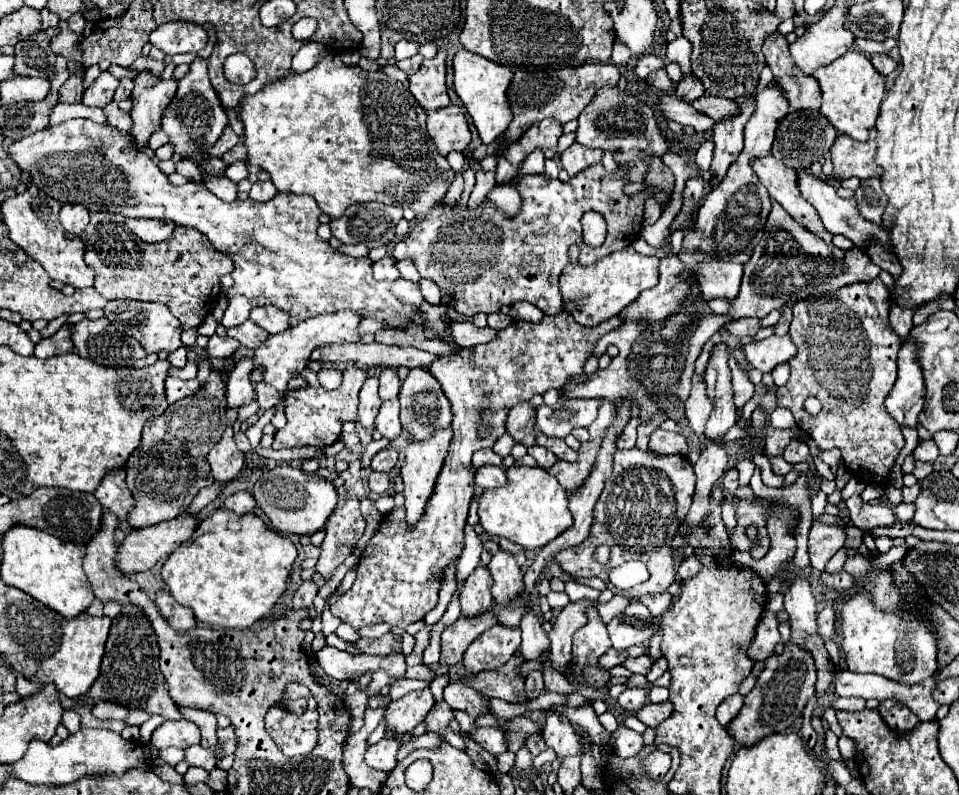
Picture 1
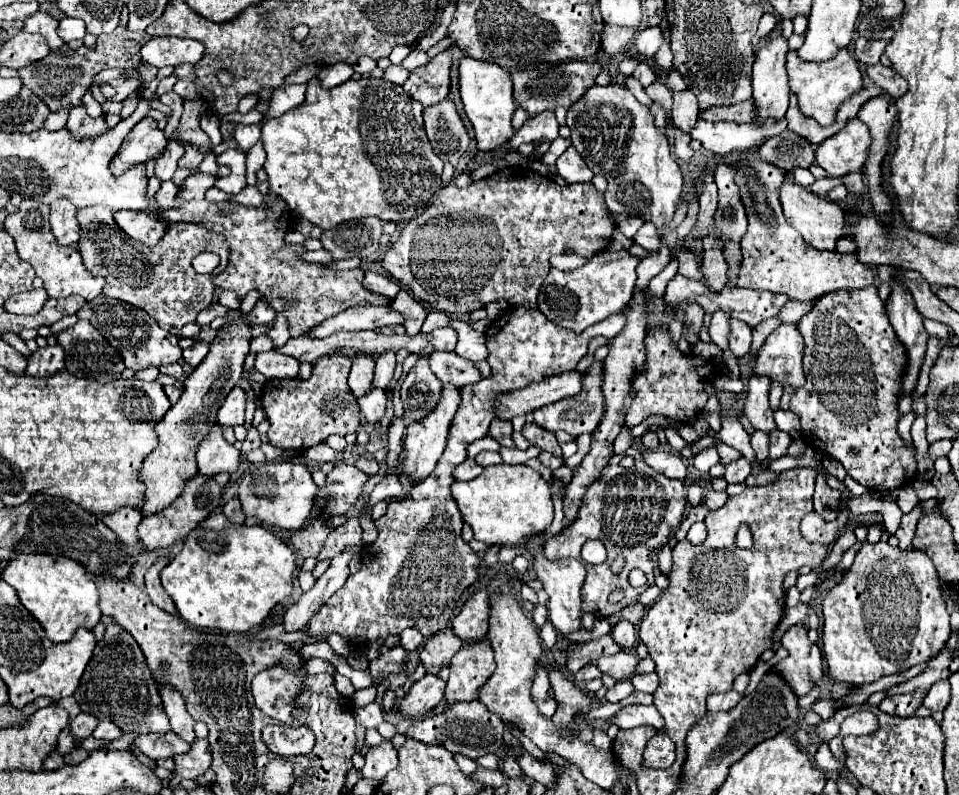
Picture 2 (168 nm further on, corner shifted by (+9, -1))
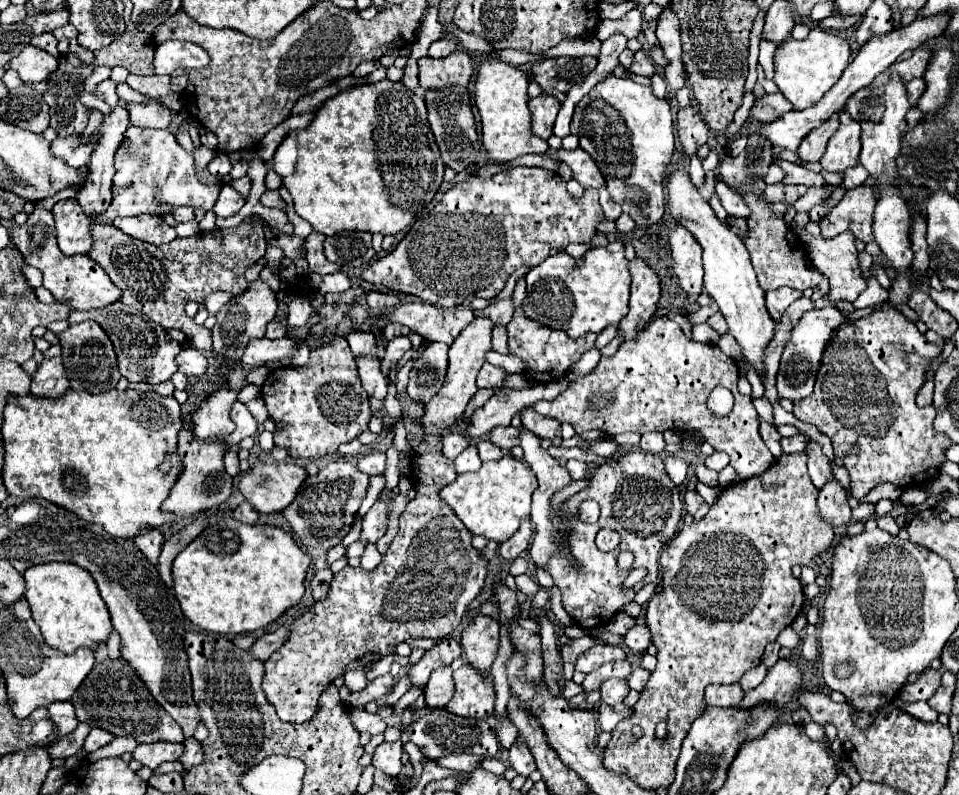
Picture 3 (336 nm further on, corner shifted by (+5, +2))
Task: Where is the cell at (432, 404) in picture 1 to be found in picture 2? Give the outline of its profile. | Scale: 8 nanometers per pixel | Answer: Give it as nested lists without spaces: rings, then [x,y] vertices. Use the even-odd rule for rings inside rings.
[[[419,357],[417,365],[409,371],[401,383],[401,401],[407,421],[419,421],[433,411],[441,399],[443,383],[435,377],[427,357]]]

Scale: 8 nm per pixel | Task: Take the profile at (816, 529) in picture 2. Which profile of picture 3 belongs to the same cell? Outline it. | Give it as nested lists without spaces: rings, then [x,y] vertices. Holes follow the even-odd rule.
[[[831,478],[829,484],[825,484],[819,490],[817,498],[819,516],[823,522],[827,522],[831,528],[841,528],[851,522],[851,508],[847,504],[847,492],[841,488],[841,484]]]

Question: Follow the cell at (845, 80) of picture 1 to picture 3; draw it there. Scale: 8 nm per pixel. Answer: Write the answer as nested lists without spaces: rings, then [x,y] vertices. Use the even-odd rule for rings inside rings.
[[[813,28],[805,40],[787,40],[781,48],[775,50],[775,78],[781,94],[793,104],[795,110],[805,110],[817,104],[825,92],[837,82],[837,76],[847,68],[851,58],[851,48],[845,38],[839,38],[831,32]]]

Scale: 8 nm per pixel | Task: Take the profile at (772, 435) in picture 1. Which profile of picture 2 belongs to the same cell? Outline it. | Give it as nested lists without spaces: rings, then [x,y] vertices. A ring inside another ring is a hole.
[[[753,373],[749,379],[749,385],[747,385],[745,407],[743,407],[743,413],[751,421],[751,425],[755,429],[761,429],[763,433],[777,429],[777,425],[773,421],[773,411],[771,411],[769,401],[767,401],[769,387],[771,387],[771,379],[767,375]]]

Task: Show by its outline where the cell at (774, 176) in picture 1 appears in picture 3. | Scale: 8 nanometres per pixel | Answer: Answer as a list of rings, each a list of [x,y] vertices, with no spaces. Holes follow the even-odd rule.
[[[797,230],[801,242],[805,244],[805,252],[809,256],[809,260],[813,262],[813,266],[823,272],[831,284],[831,294],[829,294],[829,302],[837,302],[837,300],[855,300],[857,294],[861,290],[865,290],[865,280],[861,276],[859,270],[859,260],[857,260],[857,248],[855,248],[855,236],[853,232],[843,232],[839,236],[833,238],[825,238],[825,236],[813,236],[807,230]]]

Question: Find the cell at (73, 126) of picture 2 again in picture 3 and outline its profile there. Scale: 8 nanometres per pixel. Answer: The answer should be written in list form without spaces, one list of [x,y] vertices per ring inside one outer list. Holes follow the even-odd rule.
[[[93,132],[89,138],[85,138],[83,134],[71,134],[65,138],[55,138],[51,142],[53,154],[61,156],[61,160],[65,160],[69,166],[83,166],[89,162],[93,148],[99,144],[99,134]]]

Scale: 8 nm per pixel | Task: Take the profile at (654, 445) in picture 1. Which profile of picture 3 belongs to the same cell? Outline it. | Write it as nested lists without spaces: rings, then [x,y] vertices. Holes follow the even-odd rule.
[[[645,432],[645,434],[641,436],[639,446],[641,446],[645,452],[651,452],[651,454],[663,454],[663,450],[665,450],[663,432]]]

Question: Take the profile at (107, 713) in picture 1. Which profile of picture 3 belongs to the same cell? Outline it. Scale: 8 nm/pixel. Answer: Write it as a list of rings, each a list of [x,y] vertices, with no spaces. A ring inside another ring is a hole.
[[[79,724],[71,734],[59,738],[51,748],[49,748],[49,756],[51,758],[69,758],[73,754],[77,754],[85,742],[85,736],[89,734],[89,726],[87,724]]]

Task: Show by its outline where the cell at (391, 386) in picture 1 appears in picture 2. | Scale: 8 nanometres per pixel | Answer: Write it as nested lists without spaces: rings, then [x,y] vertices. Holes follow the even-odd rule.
[[[385,351],[385,355],[377,357],[373,385],[385,389],[389,385],[389,381],[393,379],[393,371],[395,371],[395,351]]]

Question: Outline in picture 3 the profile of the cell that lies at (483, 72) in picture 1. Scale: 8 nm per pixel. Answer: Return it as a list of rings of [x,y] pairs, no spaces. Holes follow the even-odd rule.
[[[483,60],[475,76],[475,104],[481,114],[483,146],[495,162],[511,162],[523,154],[545,154],[547,142],[529,132],[527,72],[501,60]]]

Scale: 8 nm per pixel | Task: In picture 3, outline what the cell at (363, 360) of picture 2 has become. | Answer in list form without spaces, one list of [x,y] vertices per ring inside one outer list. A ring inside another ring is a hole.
[[[355,330],[355,332],[351,332],[347,336],[347,342],[351,346],[353,356],[371,356],[371,358],[377,358],[377,354],[379,354],[375,334],[371,334],[371,332]]]

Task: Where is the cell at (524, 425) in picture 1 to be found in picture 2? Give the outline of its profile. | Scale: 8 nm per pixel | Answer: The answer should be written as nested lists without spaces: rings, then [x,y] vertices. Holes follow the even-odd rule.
[[[493,419],[491,427],[489,427],[489,435],[491,435],[499,445],[503,445],[503,447],[515,447],[515,445],[513,445],[513,439],[511,439],[513,427],[511,427],[509,421]]]

